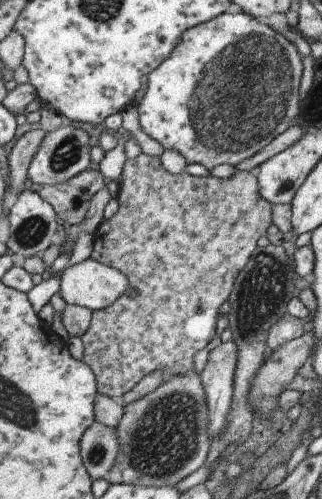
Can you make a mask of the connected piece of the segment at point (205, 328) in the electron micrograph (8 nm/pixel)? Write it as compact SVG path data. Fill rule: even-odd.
M142 152L134 158L125 159L115 199L118 210L110 219L103 220L94 232L89 258L120 271L126 277L128 288L135 289L136 296L130 297L128 293L124 292L106 308L91 311L90 324L80 337L83 344L83 363L87 364L94 375L97 392L118 399L146 374L150 374L156 369L163 369L165 378L172 378L174 375L184 374L193 368L192 355L196 350L204 348L214 336L214 326L219 316L220 304L227 300L237 272L240 272L240 269L250 258L252 250L256 247L256 240L266 234L266 230L271 224L272 204L260 196L257 180L252 172L235 171L231 176L223 179L212 175L194 176L185 171L171 174L162 168L159 156L149 156Z

